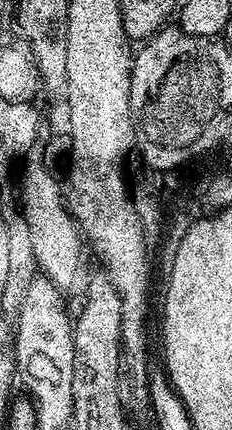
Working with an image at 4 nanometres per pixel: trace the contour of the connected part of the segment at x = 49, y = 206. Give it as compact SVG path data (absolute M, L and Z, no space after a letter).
M38 150L26 153L22 168L22 196L20 192L20 211L22 217L28 222L28 234L32 234L32 254L35 256L37 271L47 276L59 290L67 290L78 280L78 271L82 268L82 248L84 237L78 230L78 224L70 217L66 209L66 198L63 185L42 165L42 156Z

